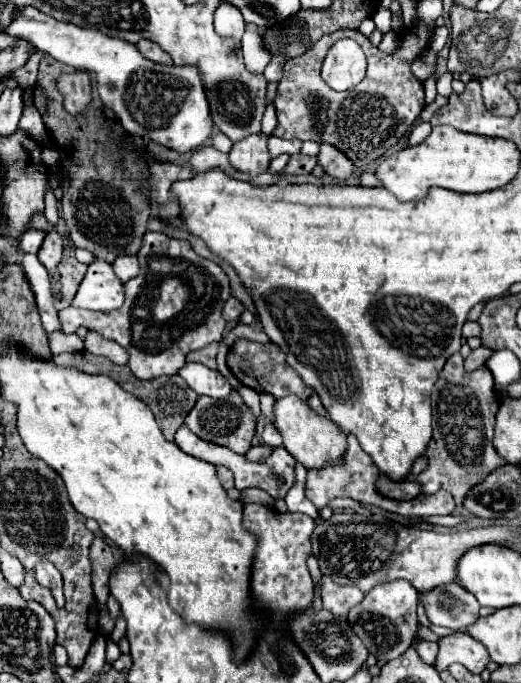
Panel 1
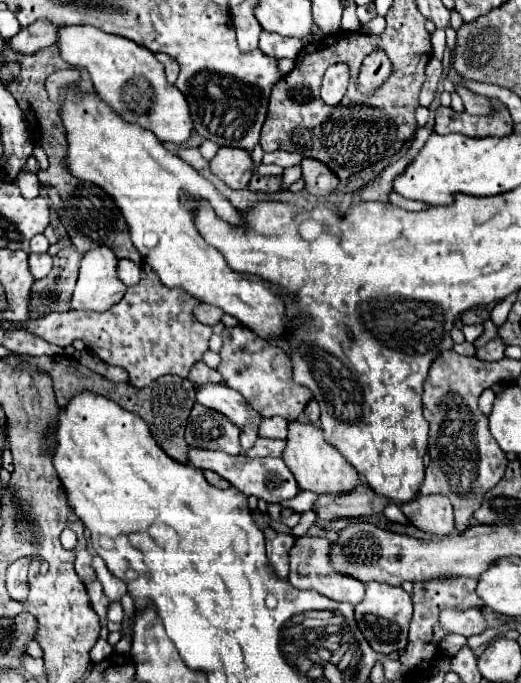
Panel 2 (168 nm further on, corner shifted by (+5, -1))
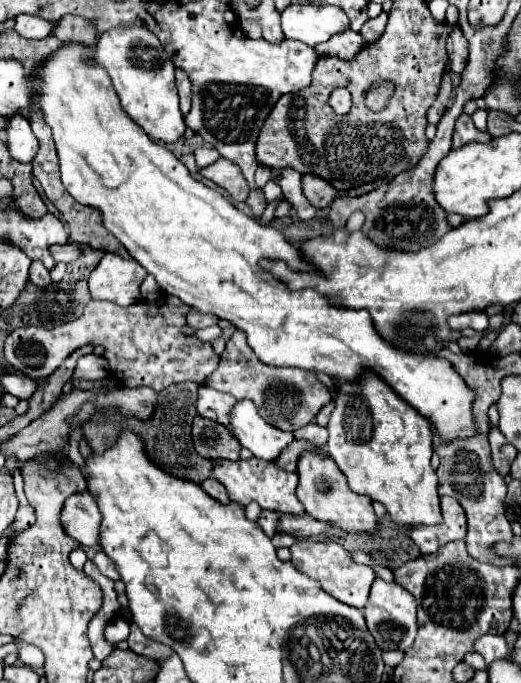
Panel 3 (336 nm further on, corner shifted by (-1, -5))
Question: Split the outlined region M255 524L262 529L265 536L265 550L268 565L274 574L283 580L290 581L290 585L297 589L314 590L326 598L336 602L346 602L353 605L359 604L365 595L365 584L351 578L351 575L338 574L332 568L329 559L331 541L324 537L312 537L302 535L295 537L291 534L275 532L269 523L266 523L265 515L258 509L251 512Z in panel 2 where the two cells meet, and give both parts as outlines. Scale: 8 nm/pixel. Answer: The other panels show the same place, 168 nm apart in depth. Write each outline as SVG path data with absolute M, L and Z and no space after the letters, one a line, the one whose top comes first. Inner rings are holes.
M258 509L251 512L255 524L262 529L265 536L265 550L268 565L274 574L288 581L289 577L289 555L296 543L296 537L291 534L275 532L269 523L266 523L265 515Z
M309 535L296 537L296 543L293 544L289 555L288 581L290 581L290 585L304 591L314 590L318 594L336 602L359 604L365 595L365 584L355 578L351 578L351 575L338 574L332 568L329 559L330 549L331 541L327 538Z

